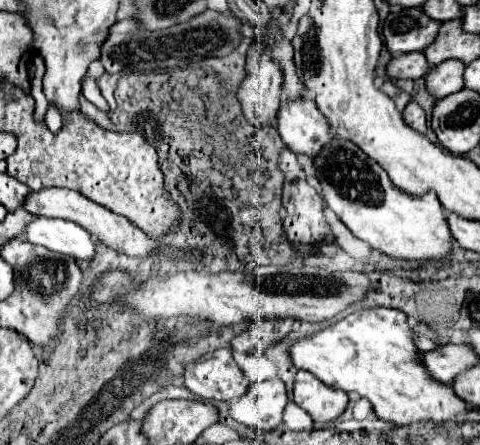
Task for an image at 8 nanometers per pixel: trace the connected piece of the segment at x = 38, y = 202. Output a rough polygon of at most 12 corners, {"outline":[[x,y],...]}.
{"outline":[[71,189],[31,191],[31,215],[73,221],[105,245],[147,257],[155,243],[129,219]]}

